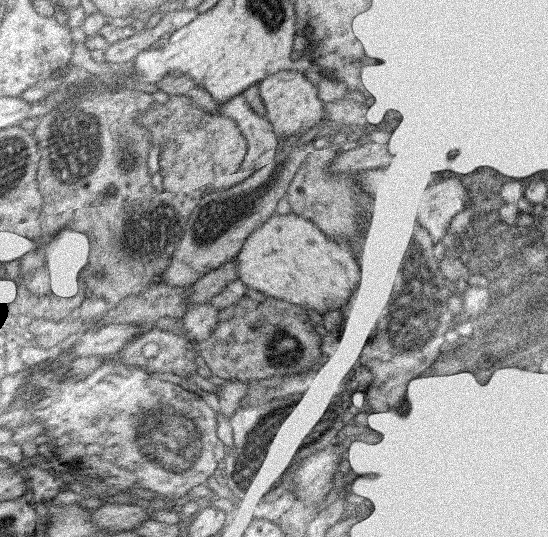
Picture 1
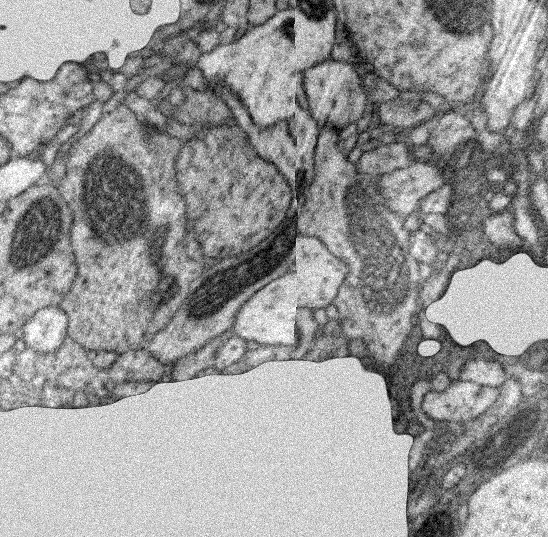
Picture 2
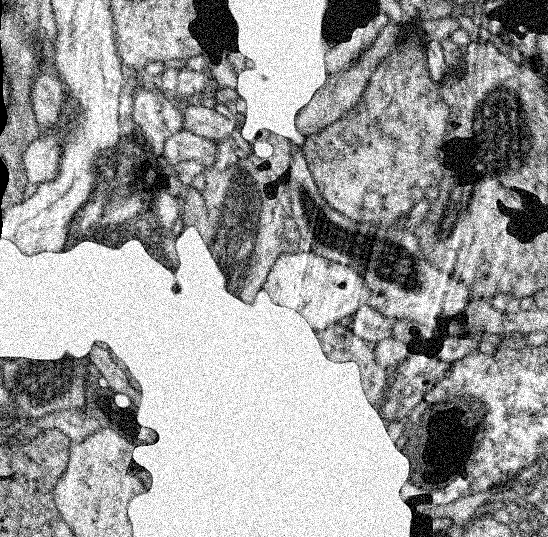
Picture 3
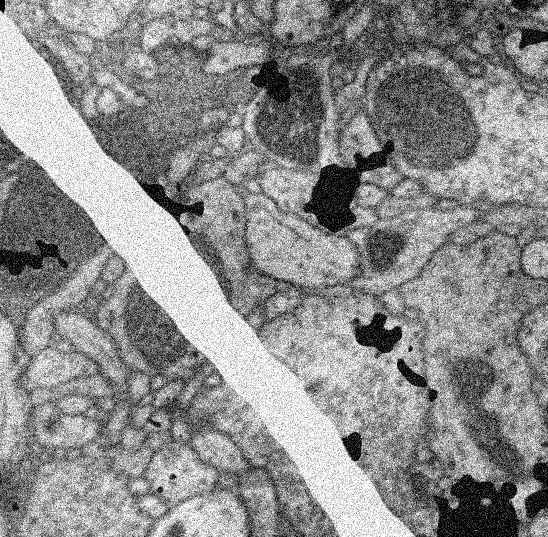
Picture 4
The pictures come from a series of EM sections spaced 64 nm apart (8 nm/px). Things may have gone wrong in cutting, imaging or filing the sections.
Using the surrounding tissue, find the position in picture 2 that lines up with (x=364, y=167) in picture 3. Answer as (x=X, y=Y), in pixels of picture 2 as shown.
(x=243, y=209)

